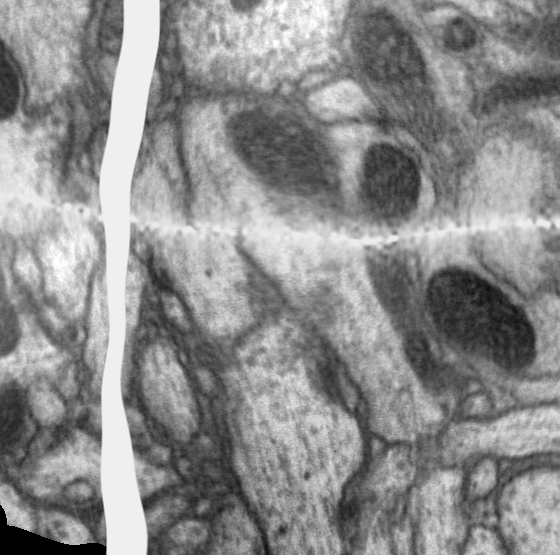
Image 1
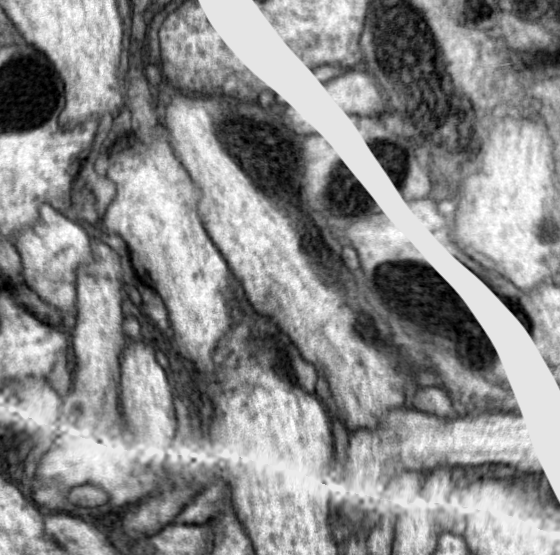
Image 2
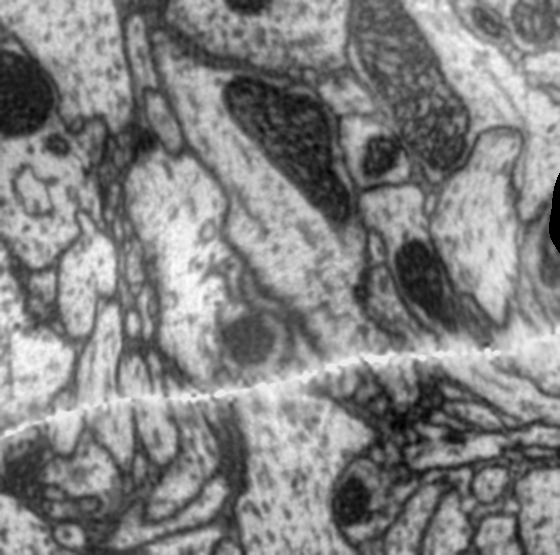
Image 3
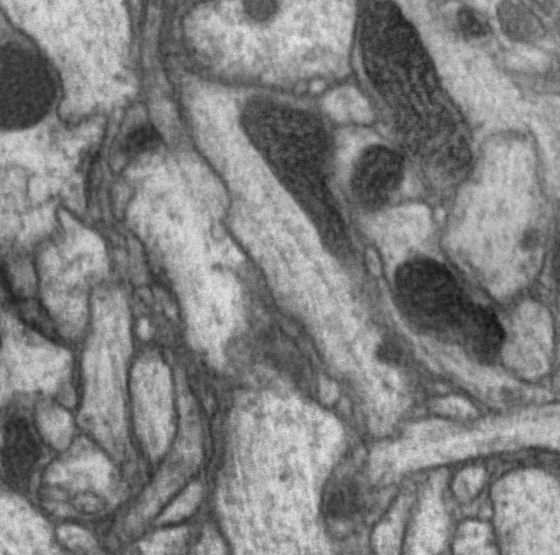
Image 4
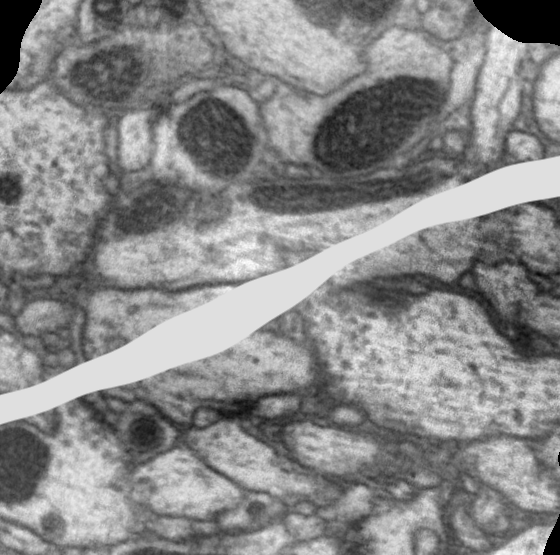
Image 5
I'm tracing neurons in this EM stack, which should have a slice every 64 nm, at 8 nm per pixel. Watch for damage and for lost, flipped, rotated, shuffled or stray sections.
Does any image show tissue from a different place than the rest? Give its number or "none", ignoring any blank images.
none

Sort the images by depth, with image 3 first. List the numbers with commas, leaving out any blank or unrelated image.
3, 4, 2, 1, 5

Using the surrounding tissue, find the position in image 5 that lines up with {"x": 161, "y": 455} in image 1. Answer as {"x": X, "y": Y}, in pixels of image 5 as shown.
{"x": 405, "y": 491}

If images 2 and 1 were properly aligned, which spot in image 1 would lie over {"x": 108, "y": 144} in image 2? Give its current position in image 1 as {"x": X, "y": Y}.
{"x": 88, "y": 139}

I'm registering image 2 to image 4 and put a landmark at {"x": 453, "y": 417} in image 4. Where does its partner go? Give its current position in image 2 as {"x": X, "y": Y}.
{"x": 430, "y": 415}

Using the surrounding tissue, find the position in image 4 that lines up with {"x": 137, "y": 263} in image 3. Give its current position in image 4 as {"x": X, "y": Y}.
{"x": 139, "y": 264}

